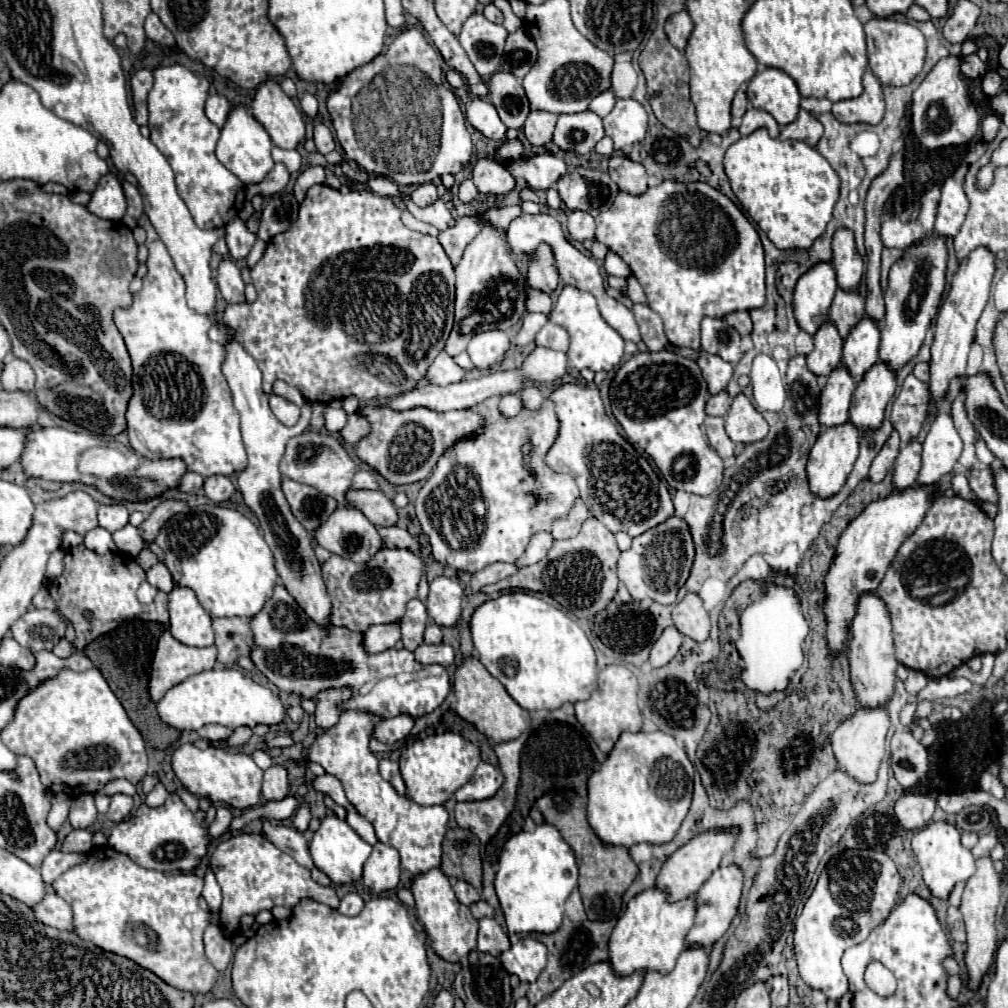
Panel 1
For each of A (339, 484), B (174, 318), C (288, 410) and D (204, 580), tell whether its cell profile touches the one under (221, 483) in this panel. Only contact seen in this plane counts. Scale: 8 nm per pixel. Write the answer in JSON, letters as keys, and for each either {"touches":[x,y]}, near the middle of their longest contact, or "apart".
{"A":"apart","B":{"touches":[220,474]},"C":"apart","D":{"touches":[215,503]}}

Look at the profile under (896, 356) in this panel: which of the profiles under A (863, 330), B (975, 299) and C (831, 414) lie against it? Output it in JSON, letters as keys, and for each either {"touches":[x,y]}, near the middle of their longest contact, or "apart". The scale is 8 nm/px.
{"A":{"touches":[879,341]},"B":{"touches":[937,312]},"C":"apart"}

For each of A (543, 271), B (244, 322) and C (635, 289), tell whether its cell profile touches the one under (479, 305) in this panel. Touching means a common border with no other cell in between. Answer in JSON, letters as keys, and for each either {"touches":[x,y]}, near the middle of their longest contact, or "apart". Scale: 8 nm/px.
{"A":{"touches":[526,279]},"B":{"touches":[453,308]},"C":"apart"}

